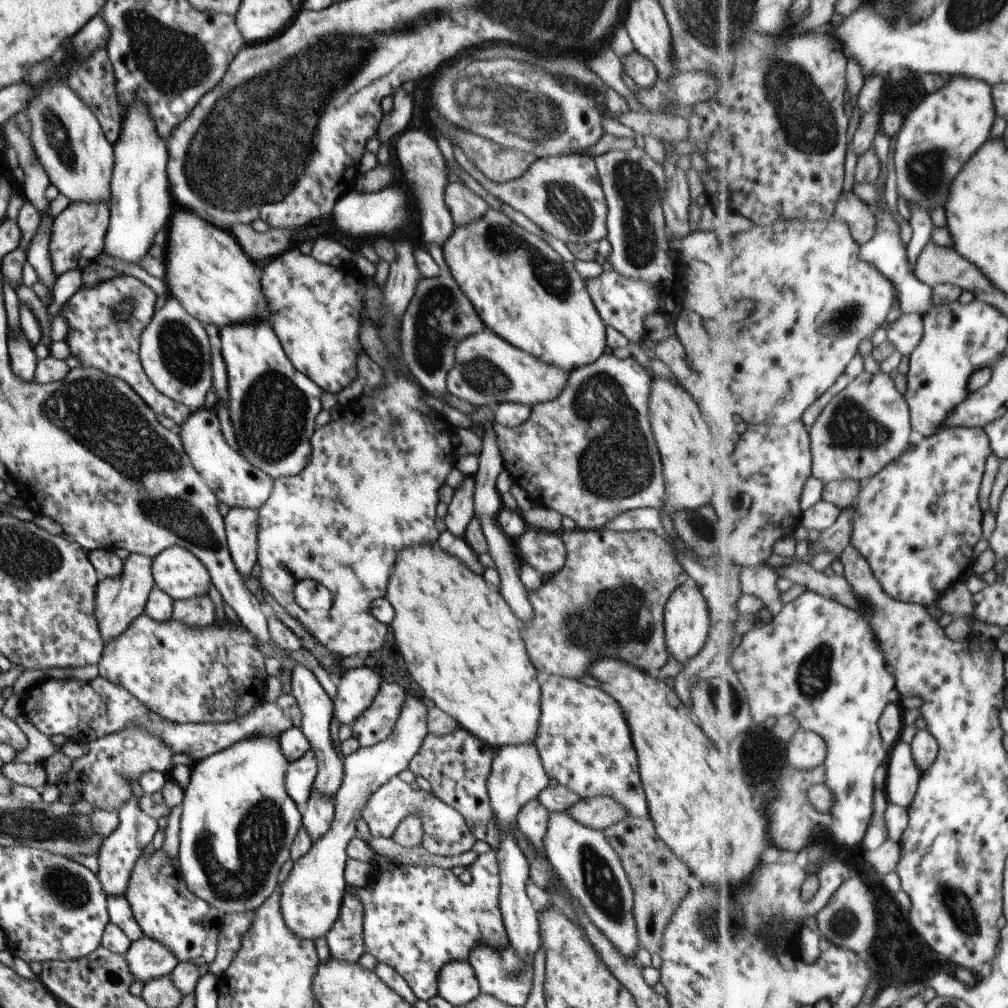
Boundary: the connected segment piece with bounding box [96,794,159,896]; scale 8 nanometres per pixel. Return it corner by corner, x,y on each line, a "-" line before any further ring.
133,794
124,802
124,806
117,814
119,823
116,830
104,838
104,842
96,854
99,865
97,877
104,892
109,896
124,896
126,894
128,880
130,880
132,868
136,866
136,860
142,856
142,850
150,844
152,836
159,829
159,820
144,814
144,811
140,810
140,806
138,806
138,800
138,796

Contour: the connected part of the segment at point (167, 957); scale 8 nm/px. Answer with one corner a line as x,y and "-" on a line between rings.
145,934
142,938
131,941
130,948
124,955
132,978
142,984
160,976
169,976
179,963
176,954
168,950
166,944
148,938

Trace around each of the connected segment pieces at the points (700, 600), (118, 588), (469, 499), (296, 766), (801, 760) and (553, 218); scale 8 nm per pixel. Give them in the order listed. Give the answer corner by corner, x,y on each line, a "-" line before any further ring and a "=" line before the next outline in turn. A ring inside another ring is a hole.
691,581
682,584
670,595
664,609
663,620
670,659
684,665
702,650
713,625
702,590
698,588
698,584
=
130,553
123,562
121,575
118,578
104,578
96,586
96,622
102,634
104,644
120,636
129,627
137,616
146,610
149,594
155,587
152,578
152,558
142,554
=
464,475
464,482
460,488
454,489
452,500
447,504
447,513
444,518
447,530
454,536
464,537
466,527
474,514
475,476
=
308,750
298,760
288,763
286,769
286,790
296,804
307,801
318,770
314,750
=
801,727
796,736
788,742
788,764
798,770
812,770
826,764
828,743
814,730
=
452,145
454,156
462,169
477,180
488,193
516,212
524,214
550,236
562,240
565,244
590,245
598,244
607,238
608,204
593,157
571,154
537,158
520,178
496,184
474,166
460,146

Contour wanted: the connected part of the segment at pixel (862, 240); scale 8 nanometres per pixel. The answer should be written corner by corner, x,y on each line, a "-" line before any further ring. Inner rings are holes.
846,192
840,198
834,220
844,220
851,224
852,236
856,237
860,246
868,244
876,236
878,218
874,210
860,198
846,198

